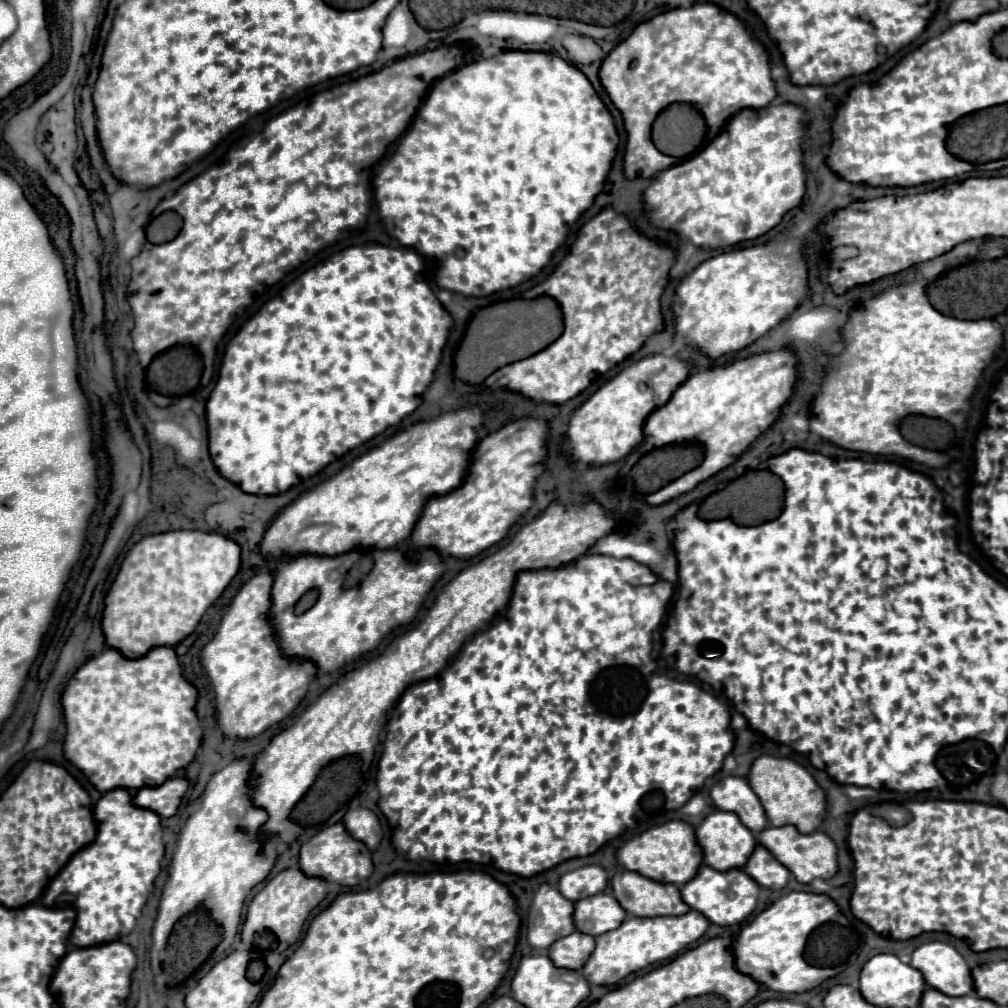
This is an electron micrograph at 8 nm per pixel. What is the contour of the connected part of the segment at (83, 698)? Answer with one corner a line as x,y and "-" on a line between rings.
171,646
153,648
137,660
125,658
121,652
107,648
77,670
63,692
63,712
67,722
65,756
85,772
97,790
109,792
115,788
139,790
157,786
169,780
177,770
189,766
201,746
203,728
195,714
197,690
183,676
177,652

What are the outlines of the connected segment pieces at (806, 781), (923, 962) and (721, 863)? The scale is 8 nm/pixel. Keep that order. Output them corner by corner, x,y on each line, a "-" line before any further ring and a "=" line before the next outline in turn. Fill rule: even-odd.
767,754
759,756
753,762
747,780
749,780
753,792
757,792
771,826
793,824
799,832
811,834
821,824
821,820
825,816
825,808
827,808
825,792
813,780
813,776
801,764
797,764
795,760
767,756
=
945,942
921,944
911,956
911,966
923,974
929,986
947,996
967,996
973,990
965,958
=
715,810
701,826
697,826
697,842
703,848
703,860
711,868
729,870
743,868
757,846
749,828
745,828
737,814

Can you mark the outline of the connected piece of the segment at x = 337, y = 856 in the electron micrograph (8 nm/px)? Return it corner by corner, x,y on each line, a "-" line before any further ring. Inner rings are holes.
341,822
321,830
309,842
305,842
301,846
299,864
307,876
317,876
317,878
323,878
329,882
337,882
341,886
357,886
361,880
369,878
373,872
369,848
363,842
355,840

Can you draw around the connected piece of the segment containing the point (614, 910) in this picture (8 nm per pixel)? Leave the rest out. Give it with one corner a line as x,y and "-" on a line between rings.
597,894
575,902
577,930
591,936
619,928
625,918
627,912
611,894

